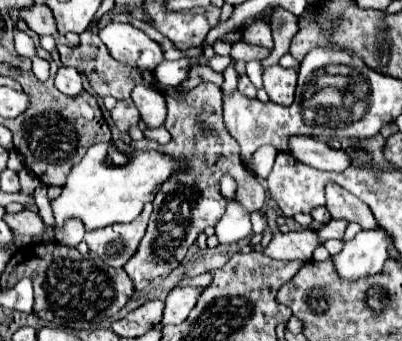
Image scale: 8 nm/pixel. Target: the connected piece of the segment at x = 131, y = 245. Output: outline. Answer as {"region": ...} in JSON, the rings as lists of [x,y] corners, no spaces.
{"region":[[[145,204],[143,212],[129,224],[111,224],[107,228],[87,232],[85,242],[89,250],[97,254],[105,264],[121,268],[135,254],[135,248],[147,228],[149,214],[151,204]]]}

